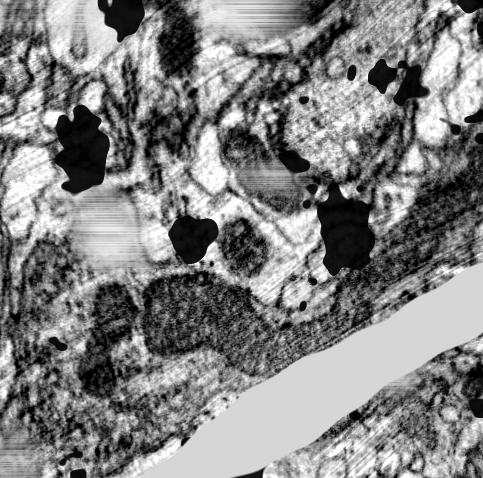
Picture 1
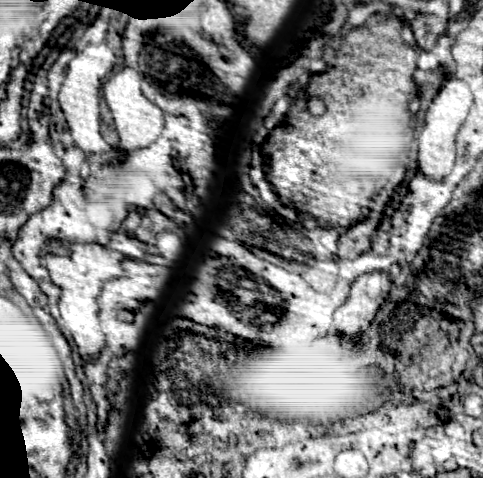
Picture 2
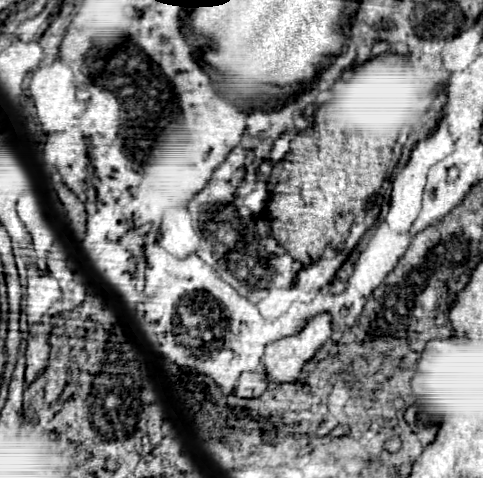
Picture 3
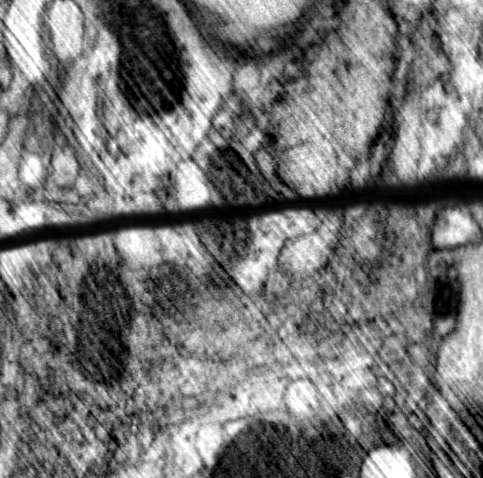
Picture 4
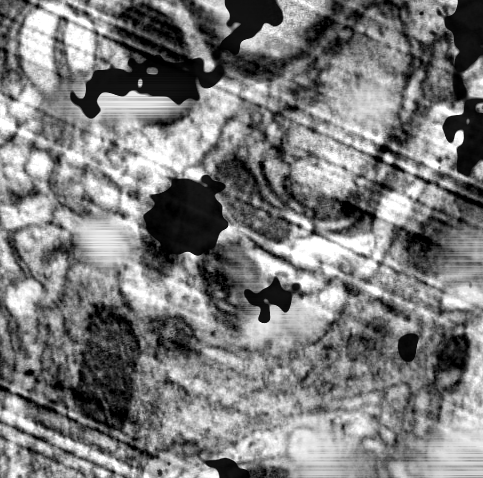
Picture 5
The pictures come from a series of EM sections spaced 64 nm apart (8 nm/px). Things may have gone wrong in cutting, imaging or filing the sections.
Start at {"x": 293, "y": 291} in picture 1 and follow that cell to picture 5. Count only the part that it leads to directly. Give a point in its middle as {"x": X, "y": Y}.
{"x": 283, "y": 346}

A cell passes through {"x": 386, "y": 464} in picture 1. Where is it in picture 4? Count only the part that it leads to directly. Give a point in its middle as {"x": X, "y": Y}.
{"x": 372, "y": 398}

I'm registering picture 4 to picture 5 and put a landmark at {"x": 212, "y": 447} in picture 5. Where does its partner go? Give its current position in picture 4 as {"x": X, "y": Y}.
{"x": 211, "y": 401}

